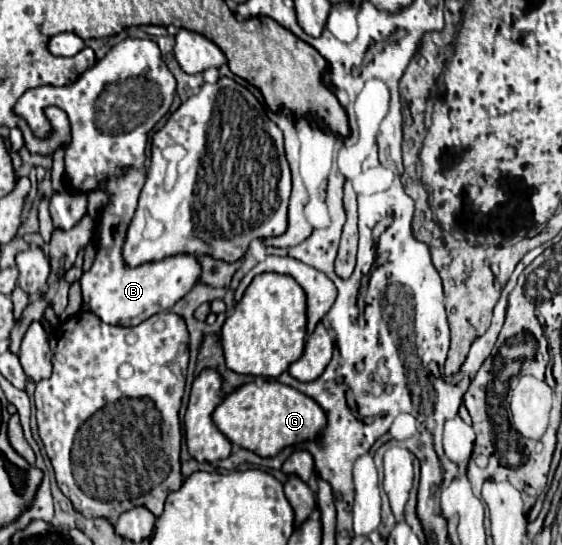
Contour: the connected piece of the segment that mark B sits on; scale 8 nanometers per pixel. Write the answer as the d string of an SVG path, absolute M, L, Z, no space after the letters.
M127 170L121 178L113 178L101 184L103 190L109 192L111 200L107 208L101 212L97 226L97 258L87 274L81 276L83 284L83 302L89 304L91 312L101 318L105 324L115 326L137 326L157 312L169 310L175 302L179 302L195 284L201 274L201 266L197 256L177 254L163 258L159 262L149 262L137 268L127 268L121 258L121 246L125 238L125 230L133 218L139 192L145 182L145 170Z

